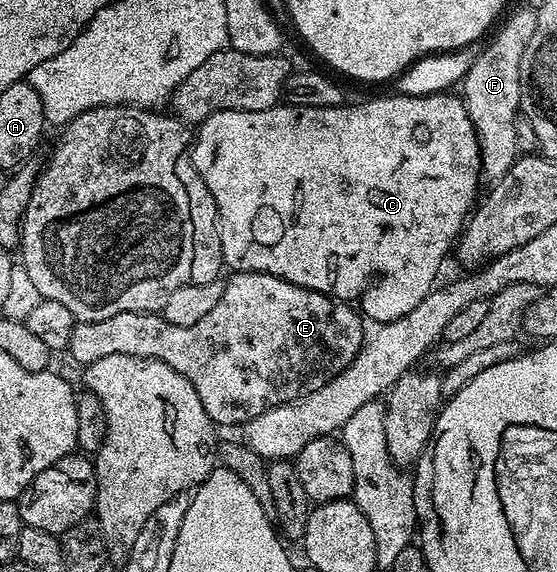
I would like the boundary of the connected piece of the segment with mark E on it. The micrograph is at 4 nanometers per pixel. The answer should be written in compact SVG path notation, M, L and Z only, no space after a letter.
M235 272L230 277L226 279L221 300L217 300L217 305L202 320L197 320L197 324L169 324L159 312L117 312L117 316L109 316L105 320L76 321L66 353L71 354L72 360L79 362L80 367L93 364L93 360L102 360L104 356L152 358L169 364L173 372L181 372L181 376L193 384L193 392L201 396L201 404L205 404L205 412L216 427L239 428L269 408L303 398L321 388L328 380L336 378L362 348L365 341L364 319L356 307L356 311L351 307L354 305L331 298L328 294L289 284L289 280L281 280L272 274Z

